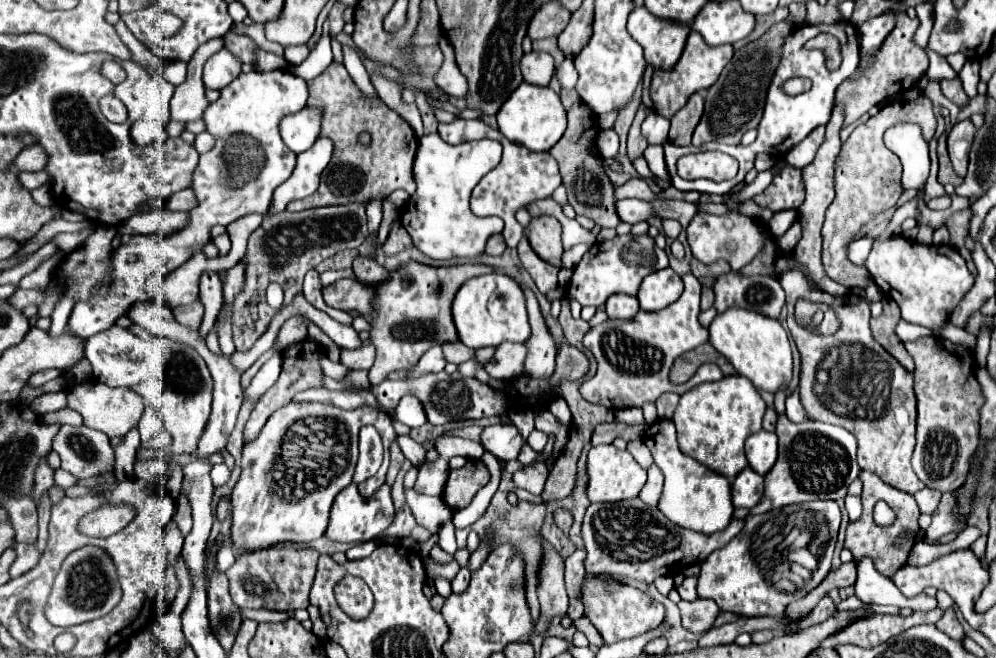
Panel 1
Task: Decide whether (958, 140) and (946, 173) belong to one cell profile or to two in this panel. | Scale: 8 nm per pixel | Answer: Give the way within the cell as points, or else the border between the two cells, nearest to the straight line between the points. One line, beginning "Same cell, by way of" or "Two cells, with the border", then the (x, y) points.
Two cells, with the border (948, 135), (947, 146), (953, 170), (956, 172), (958, 176), (960, 176), (960, 178), (964, 178)

